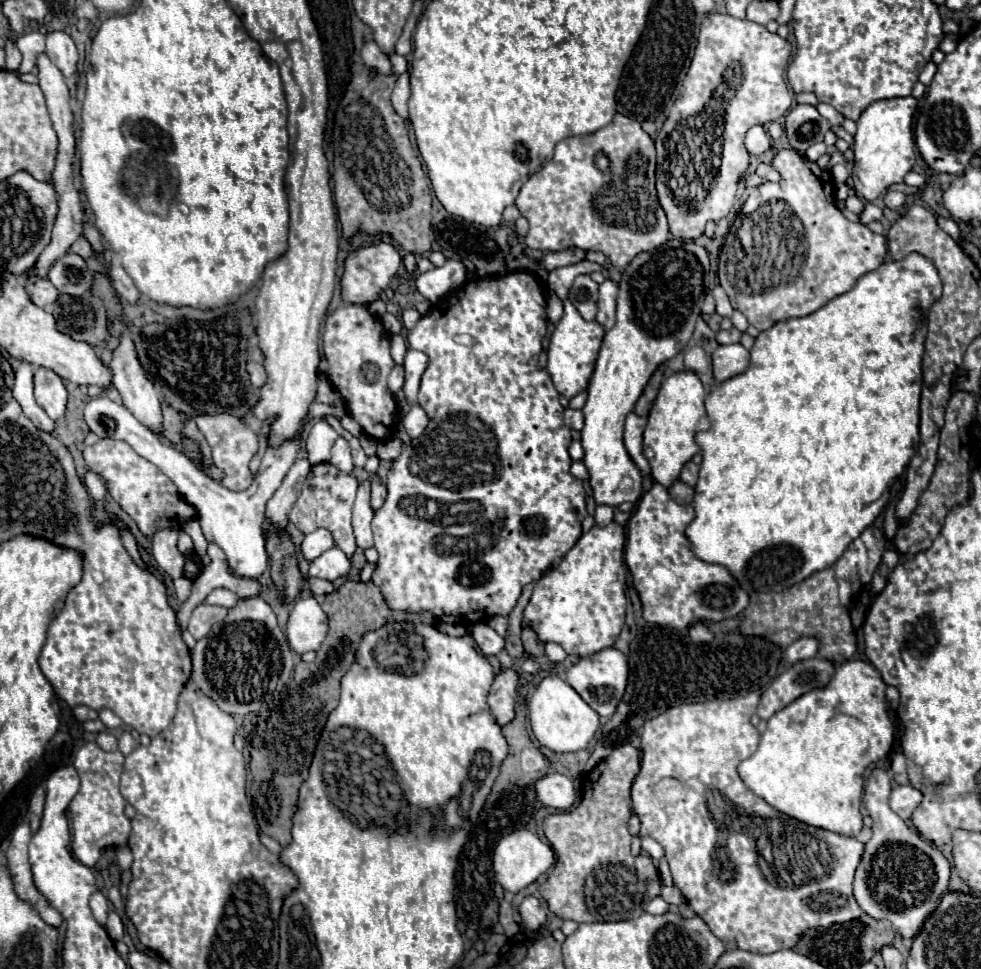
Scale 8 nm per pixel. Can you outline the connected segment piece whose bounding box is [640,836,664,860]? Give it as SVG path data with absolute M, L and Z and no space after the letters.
M642 836L640 838L642 840L642 850L646 850L652 858L662 858L664 856L664 852L662 852L662 846L654 840L654 838L648 838L648 836Z

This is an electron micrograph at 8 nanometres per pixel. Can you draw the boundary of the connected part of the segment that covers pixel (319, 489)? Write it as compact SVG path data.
M318 464L312 466L304 488L300 492L300 498L296 500L292 512L290 512L290 522L304 534L310 534L318 528L326 528L334 536L334 546L340 548L348 558L354 556L356 552L356 542L352 534L352 504L356 500L356 490L358 490L358 480L352 474L340 472L334 464Z

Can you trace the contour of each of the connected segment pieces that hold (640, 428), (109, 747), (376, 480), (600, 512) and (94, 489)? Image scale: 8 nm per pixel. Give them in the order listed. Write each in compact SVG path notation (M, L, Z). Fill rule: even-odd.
M630 412L628 418L626 418L626 428L624 428L624 444L626 444L626 450L632 456L632 460L636 462L636 466L644 474L650 472L648 460L642 454L642 432L644 432L646 422L648 420L644 416L638 416L636 412Z
M102 732L96 736L96 744L106 752L114 752L118 748L118 738L112 732Z
M372 474L370 476L372 480L372 508L376 510L376 508L380 508L382 504L384 504L384 500L386 500L386 484L380 480L380 476L378 474Z
M596 506L594 520L596 520L596 526L600 526L600 528L608 526L612 522L612 508L608 508L608 506Z
M88 470L86 476L84 476L84 484L86 484L86 488L88 488L88 494L90 494L94 500L102 500L102 498L104 498L106 486L104 486L102 478L100 478L96 472Z

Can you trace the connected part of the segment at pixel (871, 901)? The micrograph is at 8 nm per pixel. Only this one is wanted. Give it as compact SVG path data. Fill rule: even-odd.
M874 768L864 790L864 804L874 820L874 836L866 844L856 870L854 898L866 914L872 918L890 920L902 938L914 938L928 914L940 904L940 896L948 890L950 864L934 844L922 840L914 828L892 812L888 806L890 790L892 778L888 770Z

